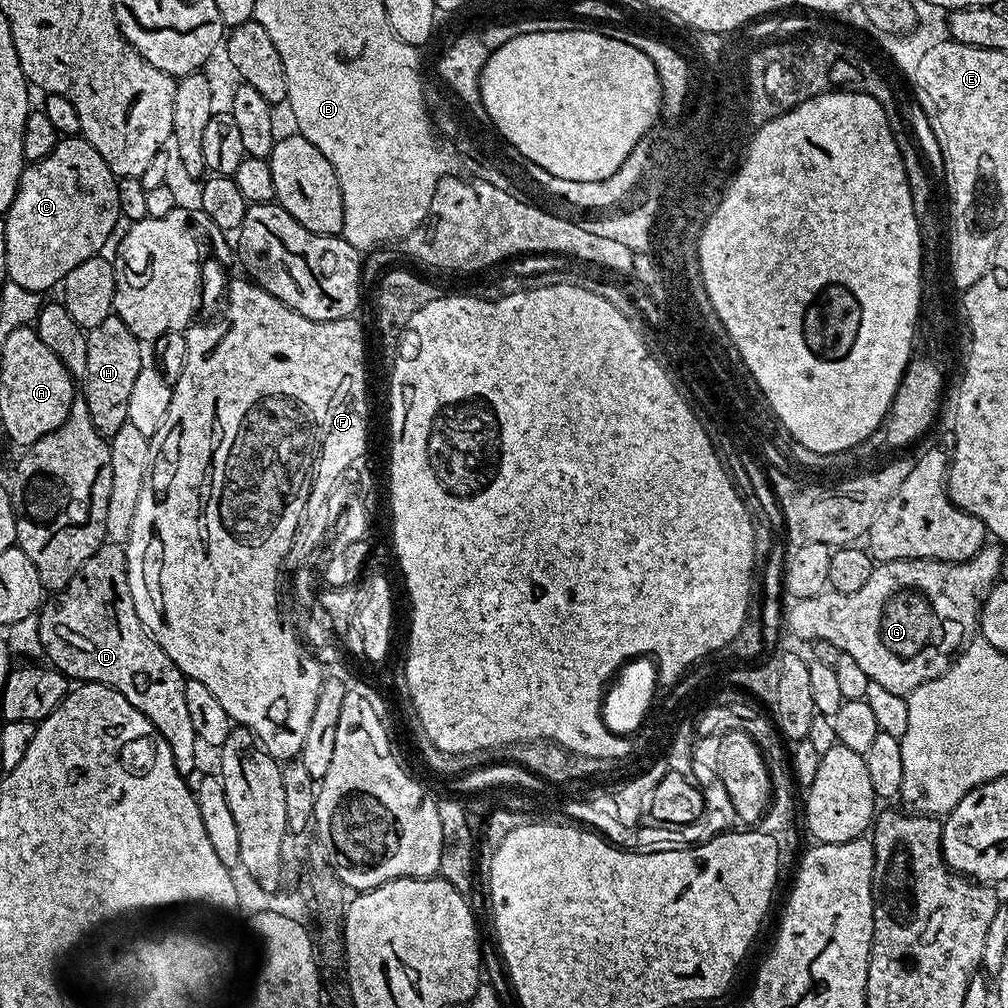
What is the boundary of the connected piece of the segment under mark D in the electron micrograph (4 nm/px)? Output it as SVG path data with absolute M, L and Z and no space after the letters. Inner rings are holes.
M105 542L98 551L70 578L67 586L51 598L45 599L39 613L40 642L47 663L67 676L69 681L86 684L105 684L115 695L126 698L134 710L138 710L166 738L170 754L174 756L174 766L180 775L187 777L197 771L196 748L198 741L194 726L190 723L190 713L186 707L186 690L183 672L175 662L149 636L134 610L134 598L130 598L128 585L128 553L123 544Z

